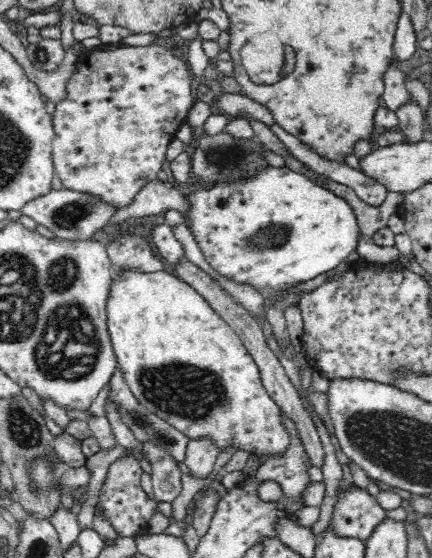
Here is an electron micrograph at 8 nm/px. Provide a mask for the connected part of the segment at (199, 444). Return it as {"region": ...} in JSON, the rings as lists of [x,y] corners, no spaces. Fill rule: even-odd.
{"region":[[[204,435],[190,439],[184,463],[194,478],[205,478],[212,472],[218,454],[220,454],[219,444],[210,435]]]}

